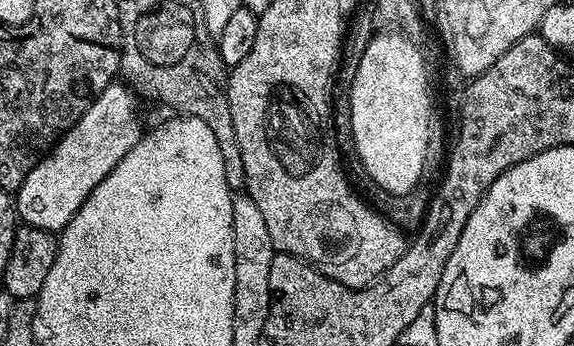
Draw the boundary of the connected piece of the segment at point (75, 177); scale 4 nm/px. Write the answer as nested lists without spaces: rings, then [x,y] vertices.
[[[118,80],[111,82],[78,123],[38,159],[16,191],[16,214],[25,225],[51,232],[61,232],[68,225],[96,184],[142,139],[144,125],[138,115],[138,102],[139,95],[129,86]]]

